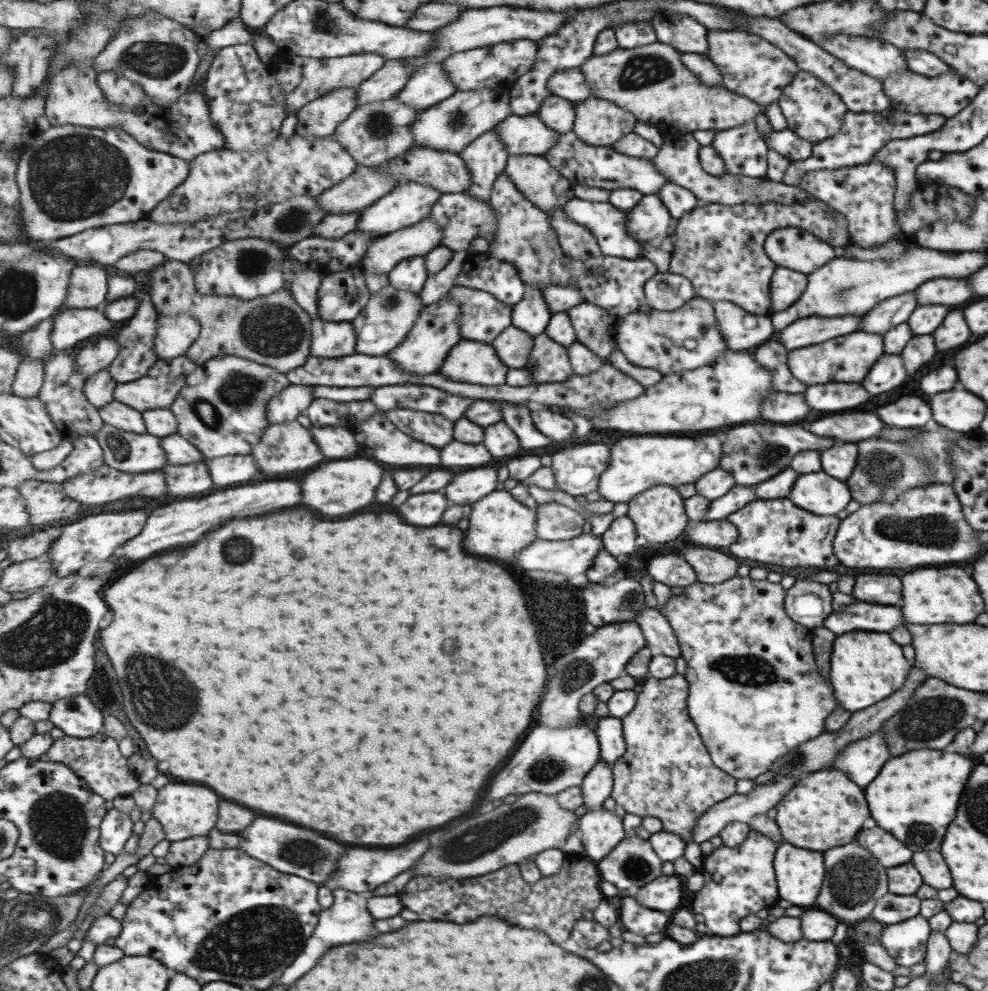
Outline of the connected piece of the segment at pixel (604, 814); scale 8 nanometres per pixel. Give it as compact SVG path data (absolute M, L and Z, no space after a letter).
M603 808L587 811L578 822L583 849L587 856L598 863L627 836L624 819Z

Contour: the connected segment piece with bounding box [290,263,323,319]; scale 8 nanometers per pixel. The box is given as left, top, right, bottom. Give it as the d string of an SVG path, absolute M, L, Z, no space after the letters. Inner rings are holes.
M301 263L301 269L297 271L294 283L290 290L296 301L308 311L313 319L319 319L319 287L321 286L323 274L310 270Z

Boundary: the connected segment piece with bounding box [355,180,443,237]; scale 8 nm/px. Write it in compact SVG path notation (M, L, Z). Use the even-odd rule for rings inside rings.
M410 180L405 184L397 185L389 194L386 194L375 205L368 206L362 210L356 232L370 232L374 236L383 237L384 235L397 232L403 228L413 226L425 220L431 213L435 203L443 196L440 190L431 188L426 184L417 184Z

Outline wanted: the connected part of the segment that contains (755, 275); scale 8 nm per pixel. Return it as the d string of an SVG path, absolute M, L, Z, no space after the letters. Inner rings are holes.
M805 199L790 205L782 205L778 202L759 204L745 202L737 206L725 206L704 202L678 219L676 236L670 241L670 245L674 241L674 246L671 246L670 272L686 276L691 280L697 297L708 299L710 302L726 300L754 315L770 314L769 283L776 266L764 254L764 238L770 231L785 227L806 230L834 248L844 246L850 241L846 218L819 199Z

